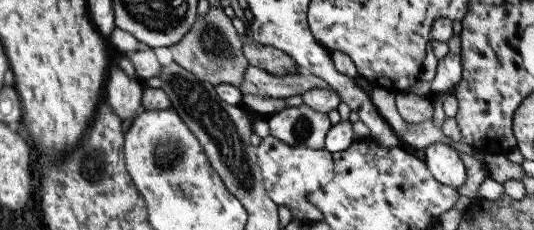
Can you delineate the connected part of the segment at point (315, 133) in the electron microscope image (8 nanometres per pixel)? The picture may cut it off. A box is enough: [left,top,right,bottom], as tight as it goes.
[267,105,332,149]

